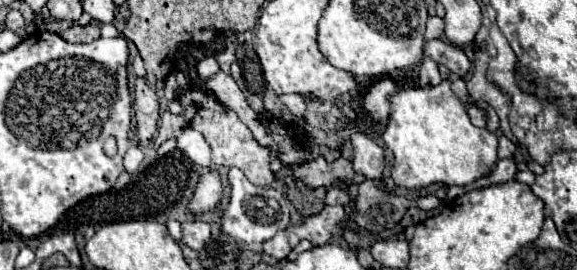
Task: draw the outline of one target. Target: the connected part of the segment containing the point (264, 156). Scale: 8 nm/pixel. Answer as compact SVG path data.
M179 71L177 73L177 83L179 83L179 105L181 105L181 113L175 115L169 109L161 111L161 119L159 119L159 131L157 137L153 141L153 147L159 149L167 139L179 137L185 129L197 129L205 135L209 149L211 149L211 159L213 159L213 169L215 171L223 171L227 167L237 167L245 173L245 177L259 185L259 187L275 187L277 177L271 169L271 161L273 161L273 151L261 143L255 141L253 133L249 131L249 127L237 117L237 113L225 105L221 105L217 101L217 97L213 93L205 93L203 89L191 87L187 77Z

